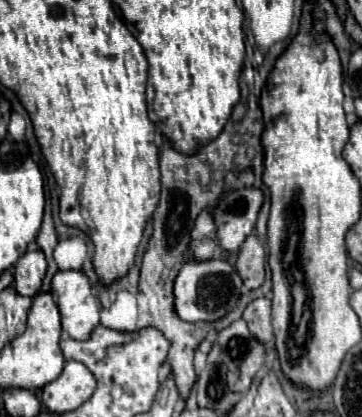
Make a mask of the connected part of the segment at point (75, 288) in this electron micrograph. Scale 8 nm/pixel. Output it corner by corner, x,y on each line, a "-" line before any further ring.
59,270
51,280
51,294
61,314
61,328
75,340
89,338
93,328
99,326
99,306
95,304
87,276
79,270
67,270
67,272

